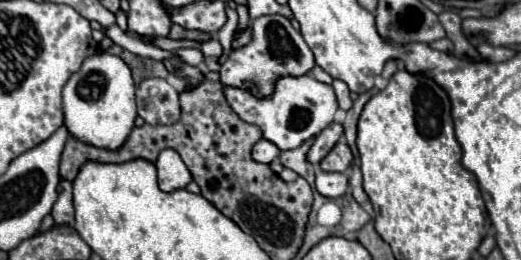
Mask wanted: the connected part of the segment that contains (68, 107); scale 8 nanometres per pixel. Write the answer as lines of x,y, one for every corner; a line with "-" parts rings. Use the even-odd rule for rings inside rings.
97,53
83,61
81,69
71,75
67,85
63,87
63,115
65,115
65,127
69,135
77,135
81,143
89,143
91,147
101,147
107,151
119,151
129,137
129,131
135,127
135,83
131,77
131,69
123,63
121,57
111,53
-
99,73
105,81
101,85
99,97
87,97
83,99
79,95
79,89
87,85
87,77

